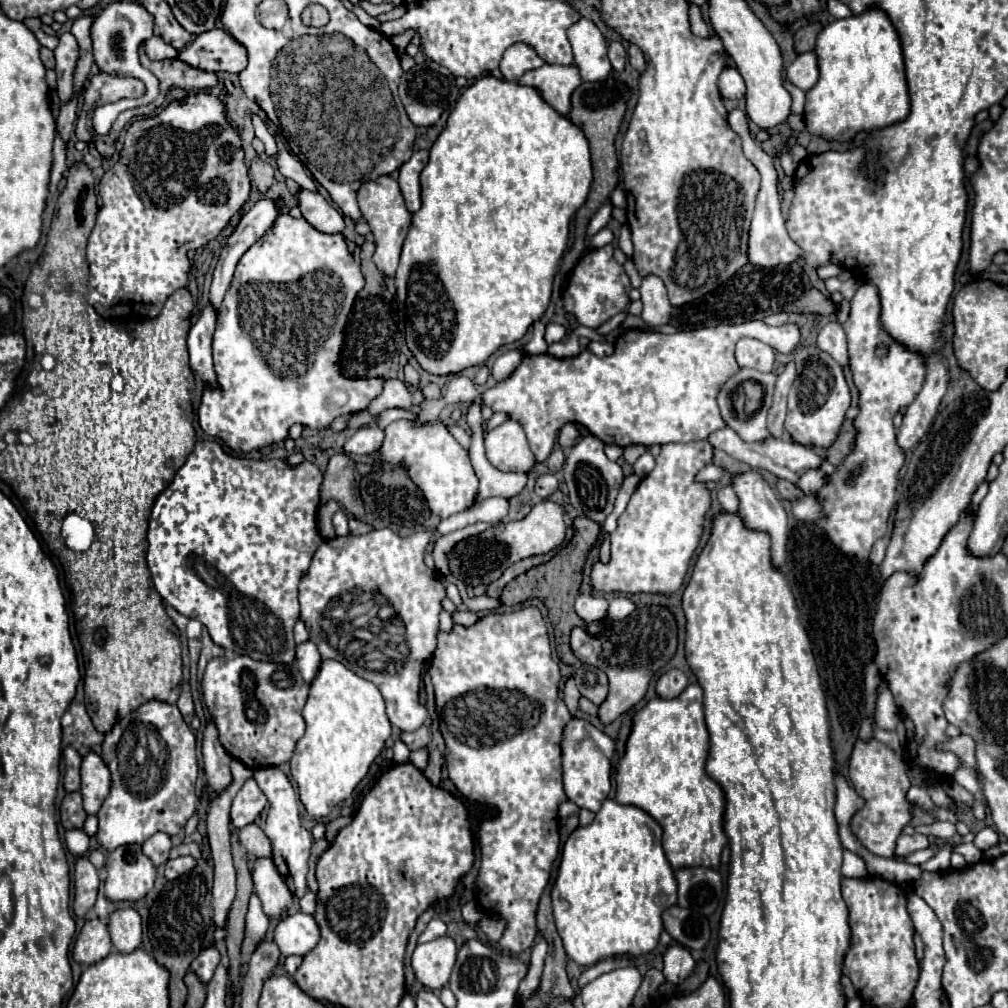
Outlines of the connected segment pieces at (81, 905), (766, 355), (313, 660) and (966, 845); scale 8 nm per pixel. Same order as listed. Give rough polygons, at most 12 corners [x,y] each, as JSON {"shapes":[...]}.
{"shapes":[[[76,862],[74,914],[86,918],[98,894],[98,870]],[[742,338],[736,344],[738,366],[774,370],[774,348]],[[312,640],[296,646],[300,674],[310,684],[320,666]],[[972,842],[952,844],[952,852],[974,864],[982,858],[982,852]]]}

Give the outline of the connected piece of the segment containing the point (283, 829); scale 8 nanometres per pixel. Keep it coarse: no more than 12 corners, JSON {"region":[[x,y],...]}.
{"region":[[278,766],[254,770],[270,810],[264,834],[296,898],[306,894],[312,834]]}

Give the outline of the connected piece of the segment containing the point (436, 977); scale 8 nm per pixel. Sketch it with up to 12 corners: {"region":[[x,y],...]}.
{"region":[[448,936],[418,944],[416,980],[430,990],[448,984],[456,944]]}

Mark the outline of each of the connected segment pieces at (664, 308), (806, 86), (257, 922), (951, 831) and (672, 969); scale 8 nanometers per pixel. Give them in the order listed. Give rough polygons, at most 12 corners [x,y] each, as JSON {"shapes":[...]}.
{"shapes":[[[658,276],[642,280],[642,320],[650,328],[670,322],[672,306]],[[800,54],[786,76],[800,90],[818,82],[818,58]],[[252,894],[246,916],[244,956],[264,938],[270,916]],[[934,822],[916,826],[920,834],[932,834],[950,840],[956,834],[952,822]],[[684,946],[664,954],[664,976],[682,982],[696,962]]]}

